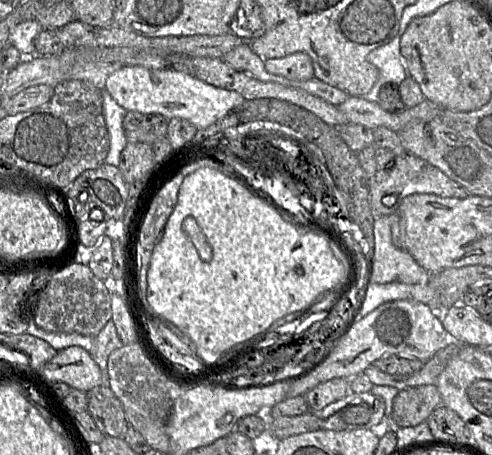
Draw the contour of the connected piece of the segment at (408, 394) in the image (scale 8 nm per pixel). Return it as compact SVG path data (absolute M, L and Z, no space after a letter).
M435 384L405 388L393 400L390 424L395 428L417 426L426 422L434 409L442 404L442 396Z

